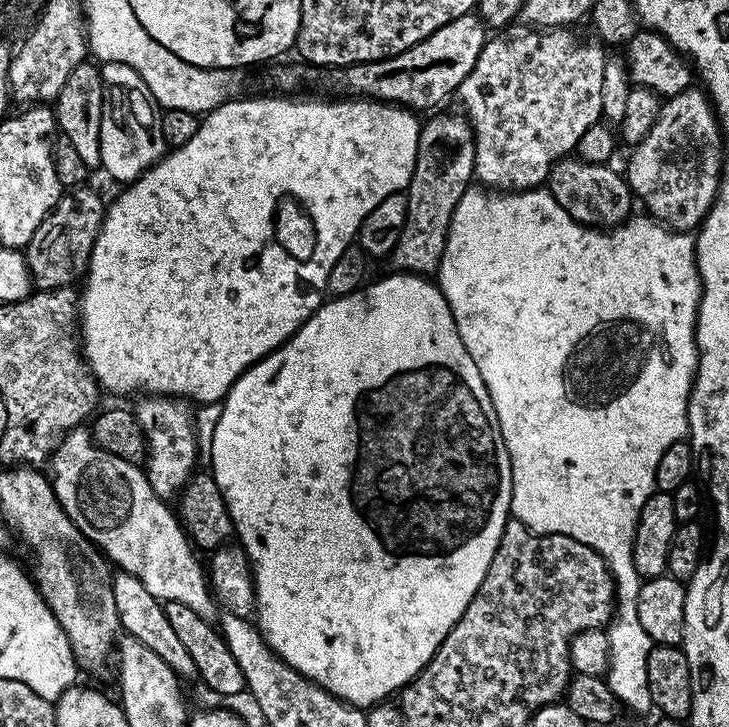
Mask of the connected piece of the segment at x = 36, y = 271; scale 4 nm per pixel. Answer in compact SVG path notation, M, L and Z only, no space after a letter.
M88 187L65 191L42 226L34 230L34 238L30 238L26 249L26 257L32 283L37 289L67 288L75 285L87 273L90 254L94 250L94 242L100 233L106 211L106 200Z

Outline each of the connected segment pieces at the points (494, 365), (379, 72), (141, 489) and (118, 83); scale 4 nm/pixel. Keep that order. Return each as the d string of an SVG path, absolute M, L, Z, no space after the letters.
M469 186L466 194L462 194L462 202L454 206L454 218L450 218L446 250L442 250L438 287L450 306L466 350L470 350L470 358L474 358L474 366L478 366L478 374L482 374L482 382L486 382L490 402L494 402L494 414L498 414L498 426L502 430L512 467L511 515L521 520L532 532L562 534L590 546L608 564L616 582L618 601L615 615L606 628L610 650L606 673L608 686L621 705L651 709L650 686L646 682L646 658L654 645L646 630L642 630L642 622L638 622L636 599L642 578L634 570L632 547L638 514L642 506L646 506L646 498L656 491L658 461L670 445L688 435L688 399L696 377L696 315L700 305L695 239L687 232L673 232L647 214L633 214L623 224L607 230L589 228L587 224L570 218L570 214L558 206L552 193L547 190L498 192Z
M469 14L446 22L434 34L422 42L402 50L402 54L391 56L369 64L351 64L349 68L337 68L331 73L332 88L336 94L348 98L382 100L385 104L399 104L409 110L435 109L448 95L462 86L466 74L474 70L478 54L484 48L486 29L479 15Z
M84 426L73 428L61 439L50 457L51 464L53 473L50 483L56 490L56 497L64 507L64 512L72 519L74 526L78 526L83 536L91 540L119 571L129 572L138 578L138 582L142 582L142 586L146 586L146 590L150 590L150 594L154 594L158 601L182 602L182 606L190 606L190 610L194 610L210 625L219 621L222 612L210 589L205 569L201 561L200 564L196 561L197 553L173 509L171 512L169 505L158 494L154 494L148 473L143 467L126 462L100 448L92 439L91 431Z
M104 64L100 68L104 83L104 117L100 135L100 168L108 171L120 186L127 186L166 155L160 125L161 109L152 99L142 78L125 64Z

